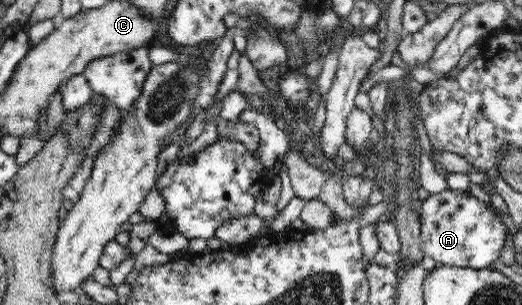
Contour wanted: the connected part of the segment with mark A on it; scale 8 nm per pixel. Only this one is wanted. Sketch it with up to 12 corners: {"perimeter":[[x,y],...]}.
{"perimeter":[[462,190],[421,201],[421,248],[438,264],[486,269],[506,225]]}

